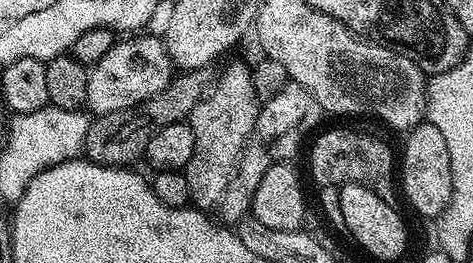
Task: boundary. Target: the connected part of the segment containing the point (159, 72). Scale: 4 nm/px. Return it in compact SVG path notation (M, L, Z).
M122 37L111 43L108 53L104 53L104 57L100 57L100 61L93 63L87 70L86 97L91 104L107 103L105 106L110 109L126 109L141 104L147 97L170 86L172 65L166 57L161 40L156 37L134 38L138 37Z

